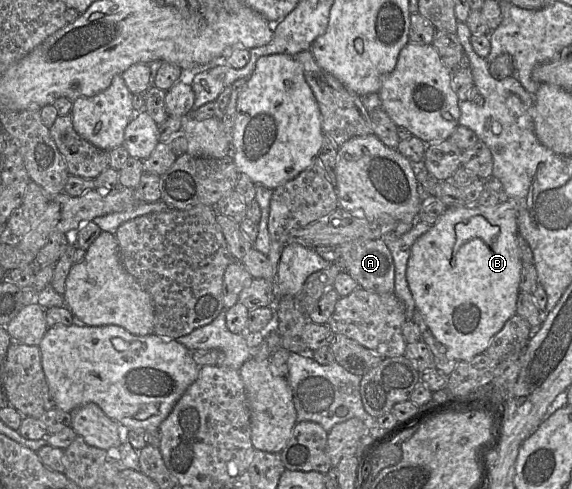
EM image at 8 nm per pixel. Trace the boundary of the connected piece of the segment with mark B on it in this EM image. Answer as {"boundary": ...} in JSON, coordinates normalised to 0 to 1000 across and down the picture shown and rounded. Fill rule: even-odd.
{"boundary":[[[888,407],[876,411],[865,421],[848,423],[836,419],[816,419],[809,423],[783,423],[762,458],[755,460],[750,472],[734,483],[724,497],[712,544],[712,577],[731,632],[743,661],[759,689],[778,708],[778,724],[787,734],[797,738],[816,738],[829,728],[844,722],[858,697],[883,665],[885,656],[902,642],[902,622],[907,603],[907,583],[911,575],[913,534],[904,505],[906,458],[904,419]]]}

